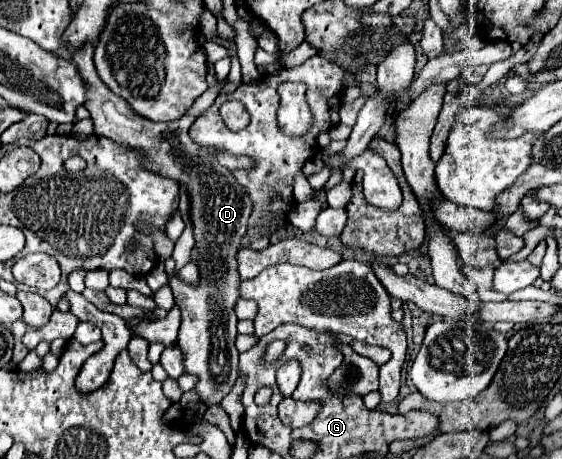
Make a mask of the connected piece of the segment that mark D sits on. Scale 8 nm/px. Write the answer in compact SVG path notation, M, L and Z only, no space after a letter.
M84 42L82 46L76 46L72 50L72 62L78 68L80 78L86 82L86 102L84 108L90 112L94 120L94 132L98 136L106 136L116 140L118 144L126 144L130 148L138 148L146 152L146 166L158 174L176 178L180 186L186 186L192 198L192 222L194 222L194 258L200 260L200 272L202 280L196 288L182 284L178 278L172 278L172 292L174 300L178 302L182 310L182 326L178 332L178 348L182 352L182 364L184 374L194 374L198 378L194 392L200 396L202 404L220 404L222 398L232 390L236 378L238 378L238 350L234 346L236 342L236 314L234 304L238 300L236 286L240 284L238 272L236 272L236 242L244 236L244 230L248 226L248 216L252 212L252 202L248 194L244 194L244 188L236 182L232 182L230 170L208 158L206 154L200 154L198 144L194 144L188 138L190 126L196 122L200 114L204 114L222 86L224 80L218 80L214 88L208 88L192 108L178 120L172 122L150 122L148 118L136 114L124 98L112 94L104 82L100 82L94 62L92 62L94 46L90 42Z

